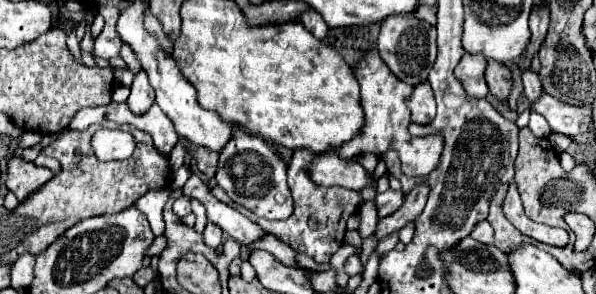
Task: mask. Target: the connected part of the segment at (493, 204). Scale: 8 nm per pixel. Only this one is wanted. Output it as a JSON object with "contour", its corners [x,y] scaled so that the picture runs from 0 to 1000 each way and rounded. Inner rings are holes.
{"contour":[[[842,629],[826,684],[822,684],[822,731],[819,731],[819,759],[826,765],[829,779],[829,833],[842,854],[842,861],[859,861],[859,840],[862,833],[872,833],[872,827],[889,827],[893,813],[889,806],[879,806],[842,721],[842,684],[849,670],[849,650],[852,650],[852,629]]]}

